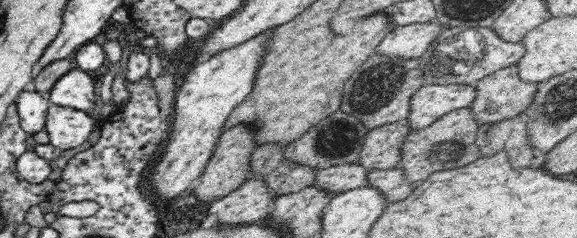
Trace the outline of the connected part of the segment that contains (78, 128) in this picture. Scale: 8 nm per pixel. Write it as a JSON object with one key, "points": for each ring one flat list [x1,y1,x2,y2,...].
{"points":[[55,104,49,106,46,125,50,144,64,151,80,147,96,129,87,112]]}

